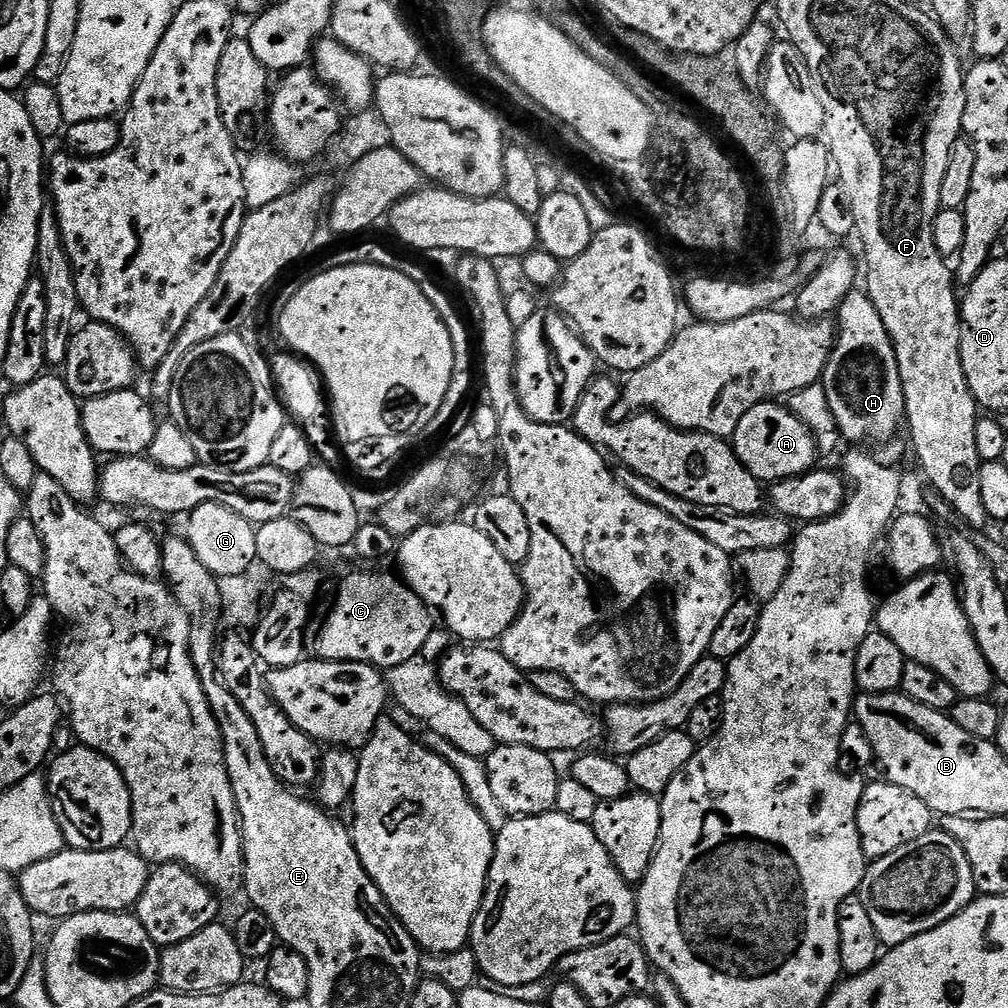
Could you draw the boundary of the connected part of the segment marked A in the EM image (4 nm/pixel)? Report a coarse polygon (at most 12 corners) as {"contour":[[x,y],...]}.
{"contour":[[780,402],[738,422],[737,458],[761,482],[803,476],[811,429]]}

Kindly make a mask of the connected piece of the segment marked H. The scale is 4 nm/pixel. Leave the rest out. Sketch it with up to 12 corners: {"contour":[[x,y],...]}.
{"contour":[[867,291],[840,303],[822,377],[845,441],[905,423],[902,374]]}

